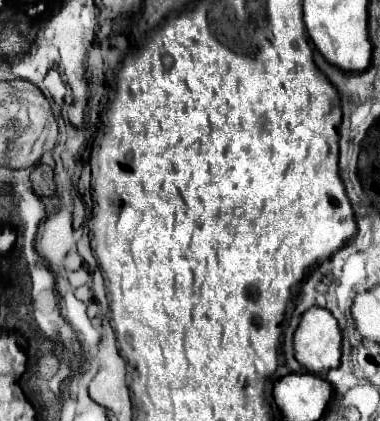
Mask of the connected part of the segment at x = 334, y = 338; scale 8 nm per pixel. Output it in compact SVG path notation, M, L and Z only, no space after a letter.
M319 306L309 308L295 330L295 358L307 372L321 374L341 360L341 330L335 316Z

